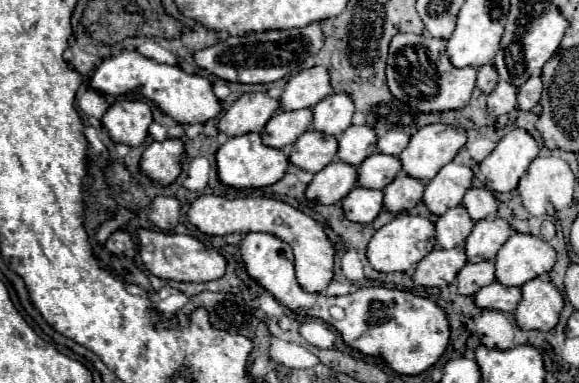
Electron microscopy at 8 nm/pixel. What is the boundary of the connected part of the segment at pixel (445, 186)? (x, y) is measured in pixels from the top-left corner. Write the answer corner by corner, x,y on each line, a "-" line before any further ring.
450,161
426,185
422,201
432,213
444,215
448,209
462,203
464,193
472,187
472,179
474,179
474,173
470,167

